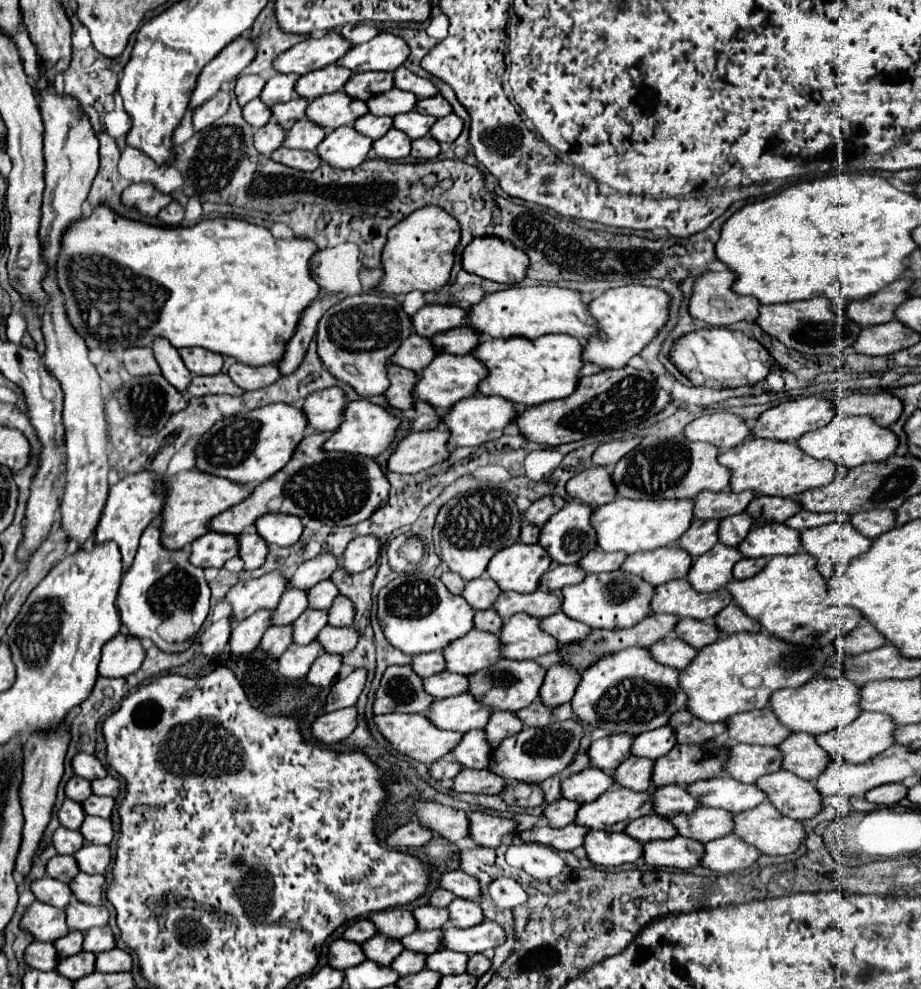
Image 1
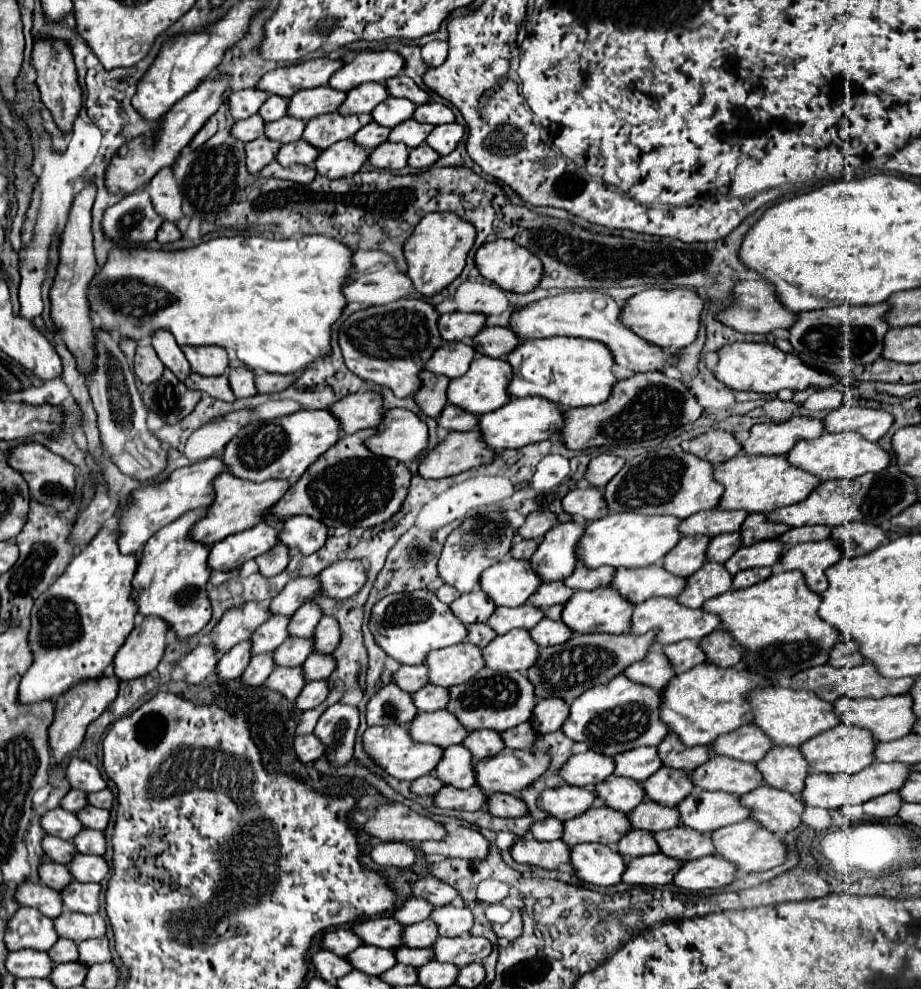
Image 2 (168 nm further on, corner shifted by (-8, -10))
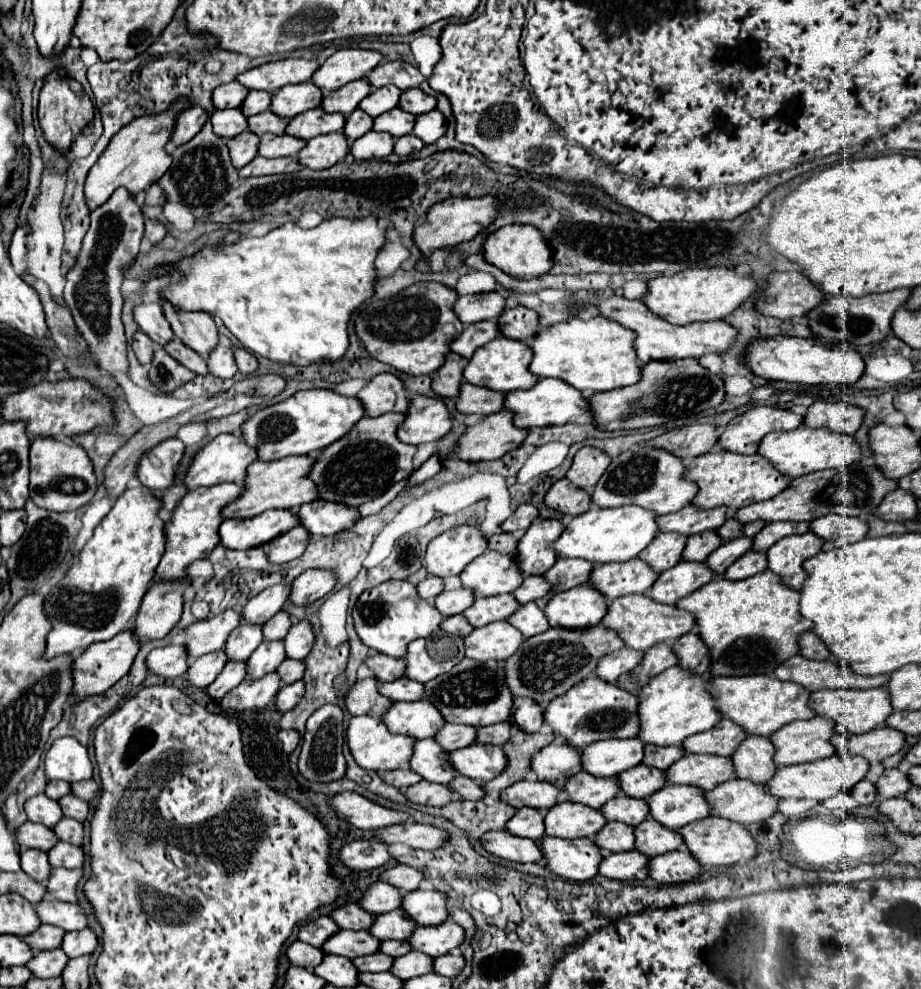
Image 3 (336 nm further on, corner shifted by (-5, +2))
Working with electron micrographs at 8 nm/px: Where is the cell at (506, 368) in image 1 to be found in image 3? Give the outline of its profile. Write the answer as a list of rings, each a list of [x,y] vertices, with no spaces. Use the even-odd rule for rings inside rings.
[[[573,318],[553,324],[539,330],[529,346],[533,350],[529,364],[531,374],[537,378],[559,378],[589,394],[631,386],[641,374],[641,364],[633,352],[633,332],[607,318]]]

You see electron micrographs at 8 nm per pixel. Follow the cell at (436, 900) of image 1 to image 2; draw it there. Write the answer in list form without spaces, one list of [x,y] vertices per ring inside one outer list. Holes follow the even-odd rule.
[[[408,898],[406,904],[400,910],[396,910],[392,916],[398,918],[398,922],[404,922],[404,926],[408,926],[408,924],[416,924],[416,922],[426,920],[430,916],[430,912],[432,912],[432,906],[426,900]]]

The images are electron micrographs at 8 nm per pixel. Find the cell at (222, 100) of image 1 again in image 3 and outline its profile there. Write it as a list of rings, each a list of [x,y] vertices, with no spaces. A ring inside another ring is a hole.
[[[193,106],[193,108],[183,110],[183,114],[179,114],[179,118],[177,118],[171,142],[175,146],[181,146],[181,144],[189,142],[203,128],[207,118],[209,118],[209,114],[201,106]]]

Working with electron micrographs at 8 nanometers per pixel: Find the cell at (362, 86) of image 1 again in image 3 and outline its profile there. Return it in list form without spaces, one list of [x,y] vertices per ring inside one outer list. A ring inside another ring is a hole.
[[[361,78],[337,90],[325,90],[321,106],[325,112],[341,112],[349,116],[359,106],[359,102],[369,94],[371,94],[371,84],[367,82],[367,78]]]

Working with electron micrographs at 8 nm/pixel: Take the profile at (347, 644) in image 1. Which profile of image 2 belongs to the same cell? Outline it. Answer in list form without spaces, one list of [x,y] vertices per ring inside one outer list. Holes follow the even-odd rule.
[[[310,654],[310,658],[306,658],[306,662],[302,664],[304,678],[306,678],[306,682],[326,680],[330,676],[330,672],[334,670],[334,666],[336,666],[336,662],[328,654]]]

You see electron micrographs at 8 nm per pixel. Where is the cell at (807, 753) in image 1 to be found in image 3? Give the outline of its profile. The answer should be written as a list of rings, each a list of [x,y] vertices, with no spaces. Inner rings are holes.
[[[747,736],[731,760],[735,762],[737,778],[745,778],[757,784],[769,782],[777,772],[775,746],[769,738]]]

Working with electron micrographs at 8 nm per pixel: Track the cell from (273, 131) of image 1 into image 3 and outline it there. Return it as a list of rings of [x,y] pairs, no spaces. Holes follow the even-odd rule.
[[[245,130],[243,134],[227,140],[229,144],[229,152],[231,152],[231,160],[235,162],[235,168],[243,168],[245,164],[249,164],[259,150],[259,136]]]

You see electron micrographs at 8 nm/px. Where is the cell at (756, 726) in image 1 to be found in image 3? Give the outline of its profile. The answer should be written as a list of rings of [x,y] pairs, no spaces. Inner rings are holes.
[[[721,718],[713,730],[693,734],[691,738],[687,738],[687,742],[683,742],[683,748],[693,754],[731,756],[745,738],[747,732],[741,726],[737,726],[727,718]]]

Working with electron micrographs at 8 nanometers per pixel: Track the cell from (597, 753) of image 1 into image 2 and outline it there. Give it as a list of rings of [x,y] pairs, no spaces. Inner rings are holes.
[[[588,750],[570,756],[558,772],[568,786],[582,786],[593,792],[598,782],[606,780],[614,772],[614,762],[608,756]]]

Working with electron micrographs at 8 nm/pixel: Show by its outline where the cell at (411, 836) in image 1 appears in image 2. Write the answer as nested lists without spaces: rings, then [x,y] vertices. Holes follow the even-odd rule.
[[[382,842],[372,848],[370,858],[378,866],[396,866],[396,868],[408,868],[416,860],[416,852],[410,844],[402,842]]]

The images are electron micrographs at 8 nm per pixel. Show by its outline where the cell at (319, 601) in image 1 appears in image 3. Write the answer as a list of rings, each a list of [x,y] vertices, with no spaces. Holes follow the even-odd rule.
[[[279,610],[279,614],[275,614],[271,620],[265,622],[263,626],[263,634],[265,640],[283,640],[287,636],[287,630],[293,626],[291,614],[285,610]]]

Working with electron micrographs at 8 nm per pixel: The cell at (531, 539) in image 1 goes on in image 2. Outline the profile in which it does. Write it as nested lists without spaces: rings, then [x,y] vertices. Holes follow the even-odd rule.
[[[516,540],[514,546],[510,548],[510,556],[516,560],[528,560],[536,548],[538,548],[536,540]]]

